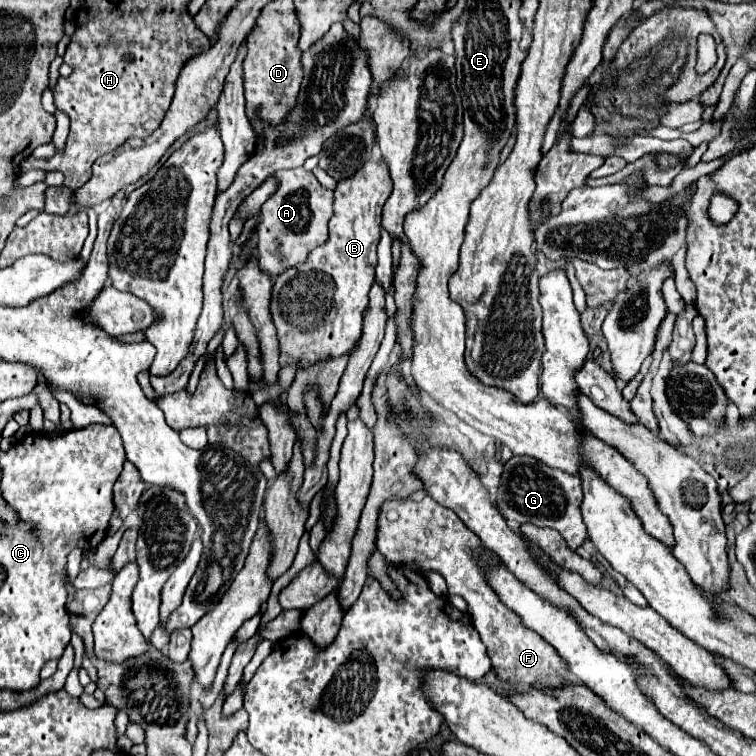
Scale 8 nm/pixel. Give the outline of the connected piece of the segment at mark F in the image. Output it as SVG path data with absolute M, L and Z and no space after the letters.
M425 497L423 501L415 503L415 501L389 501L383 505L383 511L379 515L379 529L377 529L377 549L381 551L381 555L395 563L417 563L421 573L425 575L429 569L439 571L449 587L449 595L461 595L467 603L469 603L469 617L473 617L473 625L481 635L481 641L487 647L487 653L491 657L493 663L493 671L497 673L497 677L501 681L509 681L509 671L511 675L525 687L535 687L535 689L559 689L561 685L569 683L565 679L565 675L569 673L569 667L565 665L565 661L561 659L561 655L545 641L541 639L541 635L537 635L535 631L527 629L521 623L521 617L511 611L507 605L501 605L501 599L497 597L497 593L493 591L493 587L489 587L489 581L485 579L487 575L487 565L497 565L499 557L487 549L485 545L481 545L481 539L469 531L463 521L451 511L451 509L443 509L443 505L437 505L437 501L433 501L433 497Z

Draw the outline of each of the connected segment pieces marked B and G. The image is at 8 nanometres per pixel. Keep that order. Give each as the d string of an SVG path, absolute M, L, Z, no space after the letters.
M383 157L369 159L363 167L337 183L333 195L333 217L329 219L329 239L315 247L305 263L293 265L291 269L283 271L273 279L271 291L271 317L277 327L279 337L279 363L281 367L297 365L297 369L305 369L315 363L323 363L333 357L351 355L361 339L363 333L363 315L369 307L369 289L375 277L377 265L377 243L379 243L379 229L381 229L381 209L393 189L389 181L389 169Z
M511 457L503 465L503 475L495 505L505 519L557 529L563 537L569 539L571 545L575 543L573 551L577 551L589 539L581 517L581 501L583 501L583 489L577 477L571 477L563 471L555 471L533 457Z

